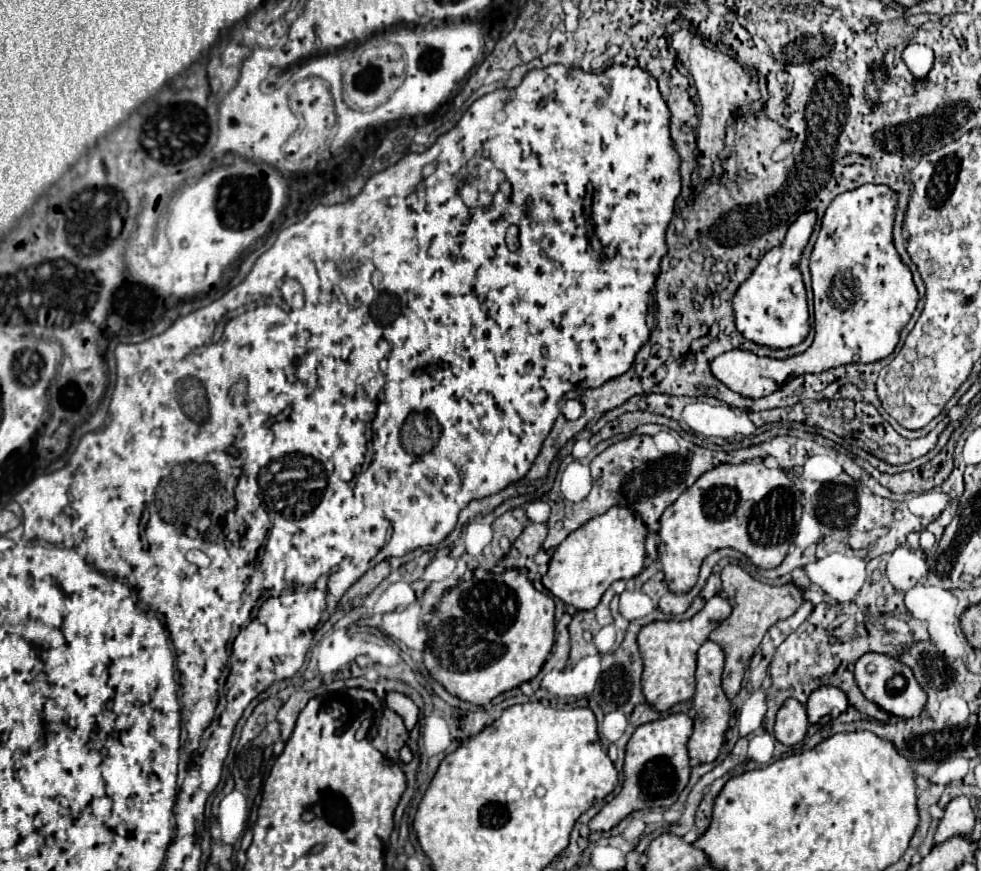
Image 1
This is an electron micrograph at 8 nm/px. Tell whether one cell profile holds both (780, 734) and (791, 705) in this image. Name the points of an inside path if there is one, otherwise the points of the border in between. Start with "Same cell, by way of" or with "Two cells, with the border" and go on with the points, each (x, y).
Same cell, by way of (784, 729)

